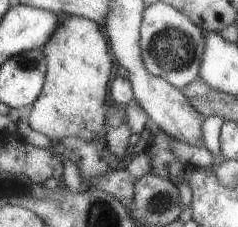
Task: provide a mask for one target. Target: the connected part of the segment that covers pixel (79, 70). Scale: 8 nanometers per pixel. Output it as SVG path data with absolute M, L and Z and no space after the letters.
M75 16L62 18L62 24L42 49L48 64L42 92L32 105L27 120L31 129L51 141L68 137L89 142L105 139L110 113L106 101L107 84L113 70L106 38L94 21Z

